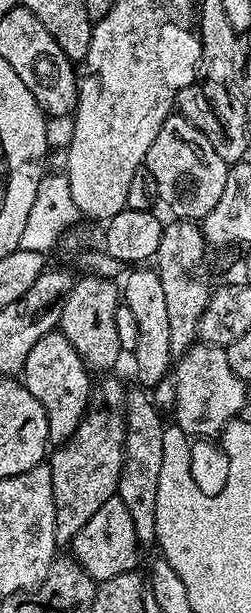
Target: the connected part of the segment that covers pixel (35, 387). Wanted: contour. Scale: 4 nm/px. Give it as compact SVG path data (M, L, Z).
M57 330L38 338L38 342L26 354L26 362L22 373L22 382L38 402L42 402L42 410L46 410L48 438L53 445L65 444L78 430L84 415L87 414L94 387L93 377L84 359L70 346L70 338Z

